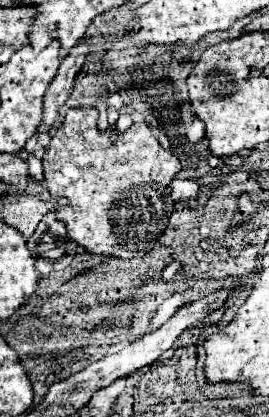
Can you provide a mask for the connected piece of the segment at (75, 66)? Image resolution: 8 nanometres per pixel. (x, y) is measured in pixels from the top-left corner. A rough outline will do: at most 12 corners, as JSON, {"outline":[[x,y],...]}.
{"outline":[[82,41],[62,59],[46,89],[42,125],[54,127],[56,115],[70,97],[74,79],[86,59]]}

